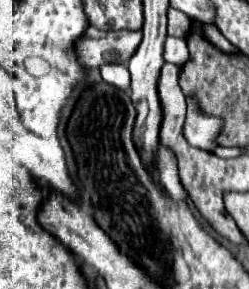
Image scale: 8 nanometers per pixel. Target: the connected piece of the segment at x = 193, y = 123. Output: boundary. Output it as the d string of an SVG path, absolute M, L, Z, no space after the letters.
M188 99L188 119L184 125L184 137L190 145L198 149L206 149L206 151L214 149L220 129L222 129L220 117L206 117L198 113L196 101Z

